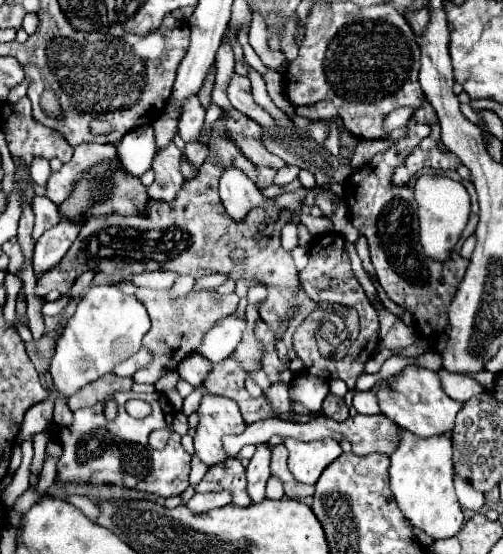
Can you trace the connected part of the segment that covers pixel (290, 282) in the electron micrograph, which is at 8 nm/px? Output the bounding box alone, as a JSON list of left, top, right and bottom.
[35,135,321,377]

